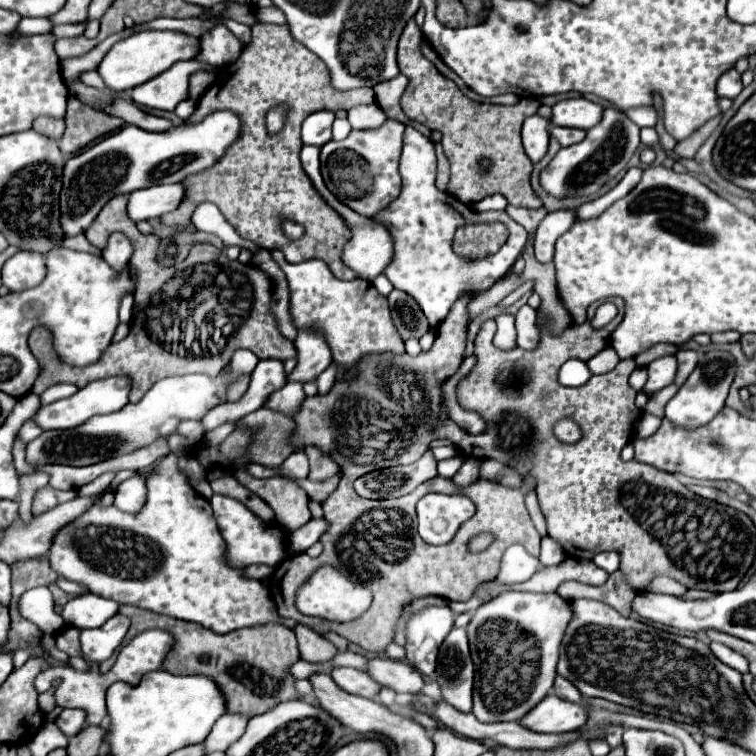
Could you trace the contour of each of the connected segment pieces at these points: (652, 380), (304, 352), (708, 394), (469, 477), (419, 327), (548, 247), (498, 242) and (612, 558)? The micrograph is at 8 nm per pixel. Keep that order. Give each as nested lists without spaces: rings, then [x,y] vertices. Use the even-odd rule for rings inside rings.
[[[666,355],[666,357],[660,357],[660,359],[652,361],[646,369],[648,369],[648,381],[646,381],[644,389],[648,393],[654,393],[654,391],[660,391],[666,385],[674,383],[678,363],[676,363],[674,355]]]
[[[298,329],[294,345],[298,349],[298,365],[288,375],[288,381],[312,381],[332,363],[326,339],[314,329]]]
[[[714,349],[714,351],[704,353],[704,359],[690,373],[686,383],[680,387],[678,395],[666,403],[664,415],[672,423],[676,423],[684,429],[694,429],[694,427],[706,425],[724,407],[724,401],[728,397],[728,389],[734,381],[734,371],[736,371],[736,363],[728,351]]]
[[[466,457],[462,467],[458,469],[458,473],[452,479],[456,481],[456,485],[466,487],[466,485],[470,485],[470,483],[474,483],[478,479],[478,469],[480,469],[480,459]]]
[[[394,289],[388,295],[388,303],[390,303],[390,309],[392,309],[394,325],[396,325],[400,337],[404,341],[412,339],[412,337],[420,339],[428,331],[428,319],[424,317],[420,305],[412,297]]]
[[[560,211],[560,213],[548,213],[542,223],[536,229],[536,259],[540,263],[548,263],[554,259],[554,243],[564,231],[568,231],[574,225],[576,217],[574,211]]]
[[[500,223],[490,225],[464,225],[456,231],[454,253],[468,259],[484,259],[494,255],[506,241],[508,231]]]
[[[606,551],[606,553],[598,553],[592,559],[600,569],[604,569],[606,573],[614,573],[620,567],[620,553],[616,551]]]

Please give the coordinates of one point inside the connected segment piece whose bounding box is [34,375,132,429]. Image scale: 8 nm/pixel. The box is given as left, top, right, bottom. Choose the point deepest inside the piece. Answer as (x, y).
(109, 395)

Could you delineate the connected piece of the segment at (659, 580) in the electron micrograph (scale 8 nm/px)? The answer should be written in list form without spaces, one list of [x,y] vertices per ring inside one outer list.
[[[664,576],[655,577],[647,586],[649,586],[649,591],[677,597],[682,596],[688,590],[682,584]]]

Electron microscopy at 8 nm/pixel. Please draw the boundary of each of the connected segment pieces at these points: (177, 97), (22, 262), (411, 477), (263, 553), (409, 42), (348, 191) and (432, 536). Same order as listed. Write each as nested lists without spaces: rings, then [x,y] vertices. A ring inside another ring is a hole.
[[[196,59],[178,61],[164,75],[158,75],[158,77],[134,87],[130,91],[130,97],[136,105],[148,107],[148,109],[174,111],[180,101],[188,99],[190,75],[196,71],[202,71],[202,69],[210,69],[210,65],[200,63]]]
[[[18,251],[4,263],[2,283],[10,291],[24,291],[40,285],[46,277],[46,257],[36,251]]]
[[[426,451],[416,463],[404,467],[388,467],[366,473],[354,481],[354,489],[364,499],[390,499],[414,491],[420,483],[436,477],[436,459]]]
[[[212,495],[210,505],[214,509],[216,523],[220,525],[222,537],[228,541],[228,563],[248,567],[254,563],[278,565],[286,557],[286,531],[276,527],[274,523],[264,523],[252,511],[248,511],[240,501],[224,495]]]
[[[410,21],[398,45],[400,71],[410,79],[410,85],[402,97],[402,109],[410,119],[420,121],[428,129],[442,133],[444,155],[448,157],[452,169],[446,193],[462,203],[476,203],[488,195],[500,193],[514,207],[542,207],[542,201],[530,187],[532,161],[528,161],[520,139],[522,121],[534,115],[542,103],[538,99],[520,99],[520,103],[516,105],[503,106],[468,99],[454,81],[440,75],[438,69],[428,59],[424,59],[424,55],[420,53],[420,41],[420,29],[414,21]],[[482,157],[488,157],[492,161],[488,173],[480,173],[478,161]]]
[[[386,119],[376,129],[352,131],[346,139],[328,141],[322,147],[320,161],[326,187],[356,213],[372,217],[386,209],[400,195],[402,180],[398,173],[398,161],[402,152],[404,127],[406,125],[396,119]]]
[[[426,495],[418,501],[418,533],[430,545],[448,543],[476,507],[464,495]]]

